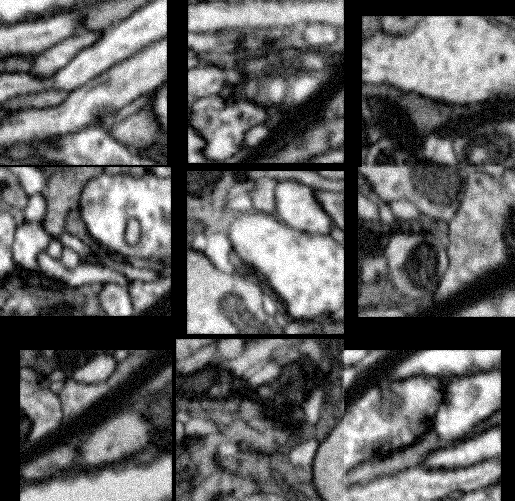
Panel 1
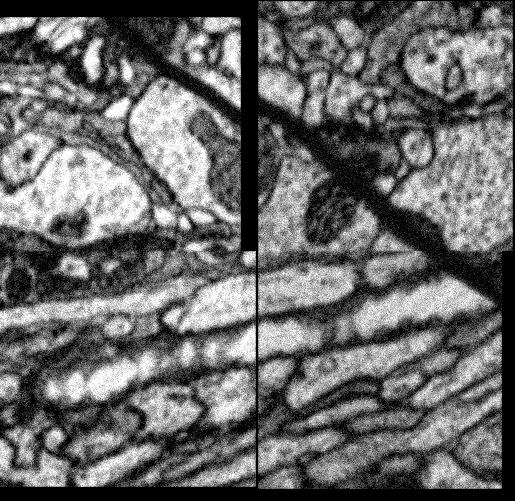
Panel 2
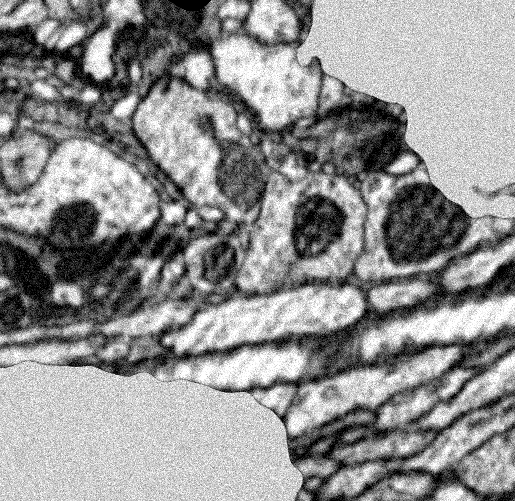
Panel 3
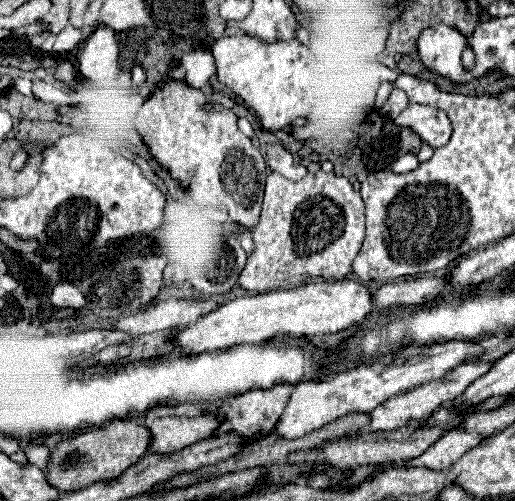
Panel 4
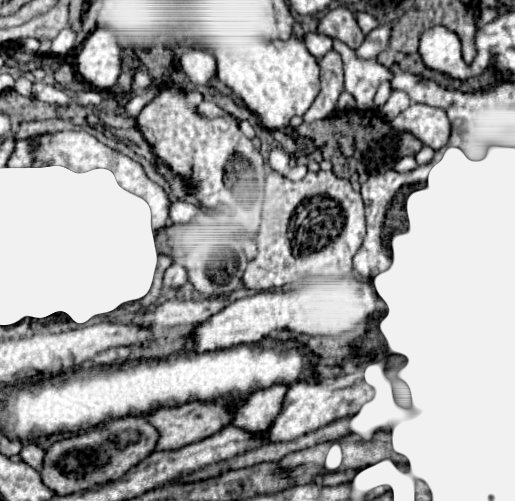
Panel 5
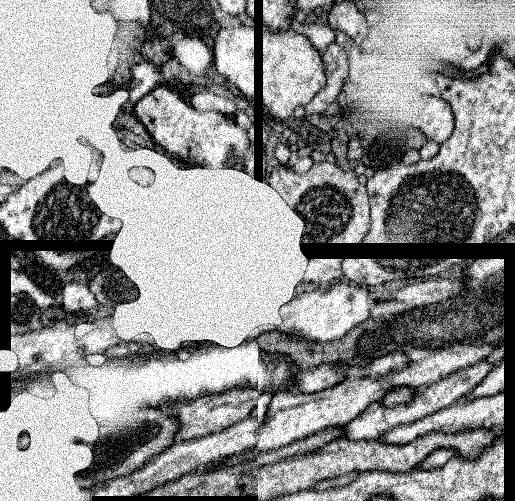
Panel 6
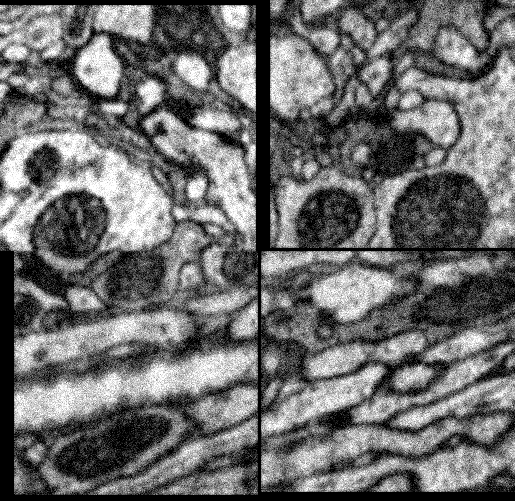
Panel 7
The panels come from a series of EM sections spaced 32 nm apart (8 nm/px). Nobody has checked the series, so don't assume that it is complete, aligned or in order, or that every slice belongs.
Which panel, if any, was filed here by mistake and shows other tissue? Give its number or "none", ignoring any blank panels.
none

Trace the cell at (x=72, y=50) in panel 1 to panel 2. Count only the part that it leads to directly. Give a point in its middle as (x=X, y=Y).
(x=399, y=385)

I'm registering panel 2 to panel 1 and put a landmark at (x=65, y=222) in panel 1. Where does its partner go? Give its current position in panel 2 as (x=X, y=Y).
(x=381, y=73)

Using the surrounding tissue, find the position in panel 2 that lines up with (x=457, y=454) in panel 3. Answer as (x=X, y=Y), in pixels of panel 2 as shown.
(x=451, y=432)

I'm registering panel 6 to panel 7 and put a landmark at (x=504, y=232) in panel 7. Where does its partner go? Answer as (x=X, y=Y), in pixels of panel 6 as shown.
(x=497, y=227)

